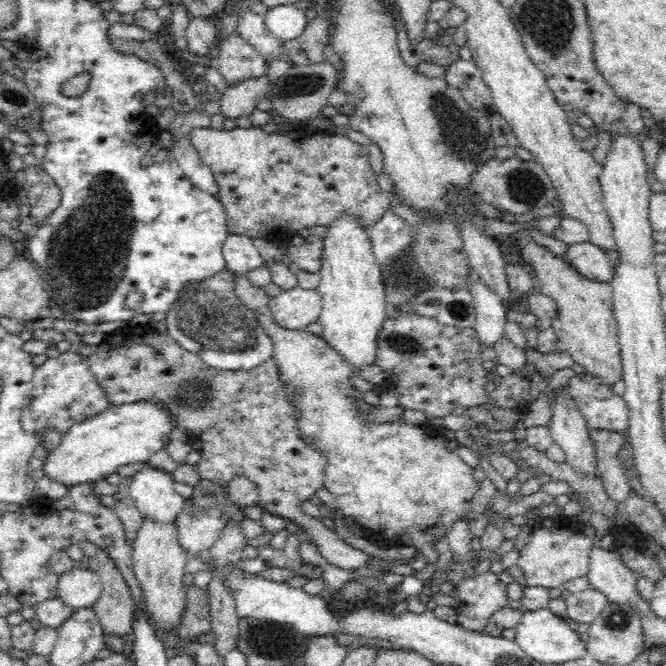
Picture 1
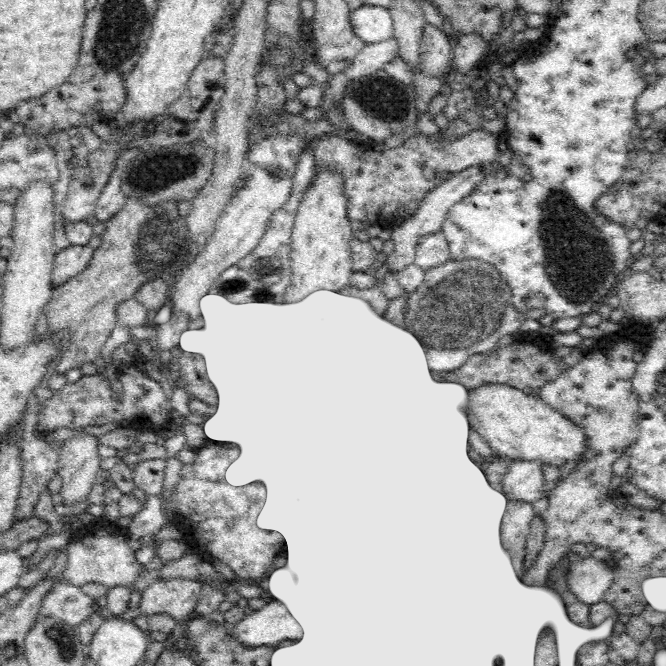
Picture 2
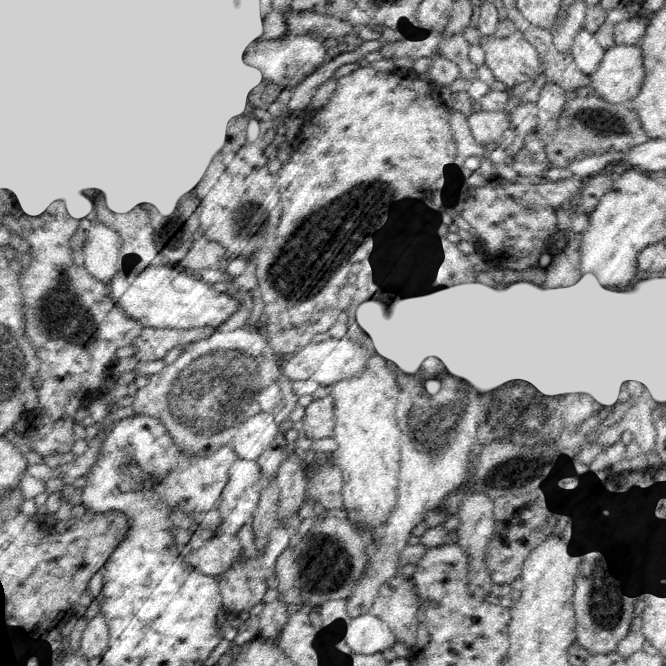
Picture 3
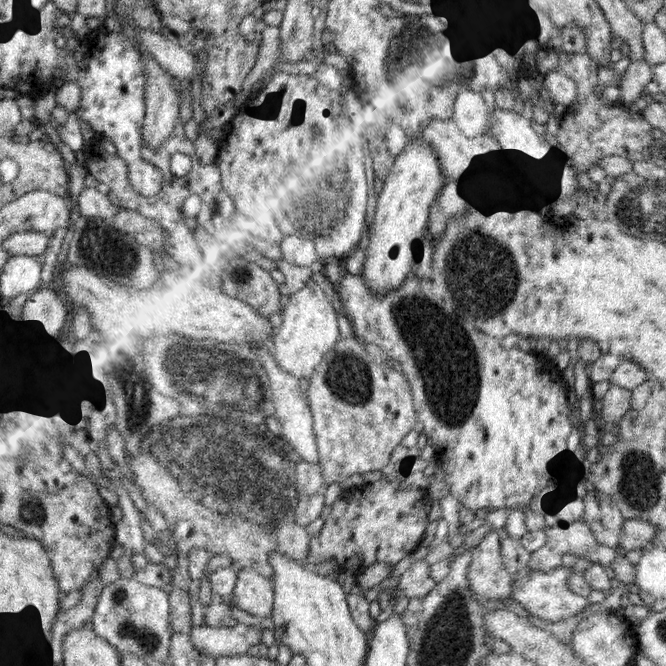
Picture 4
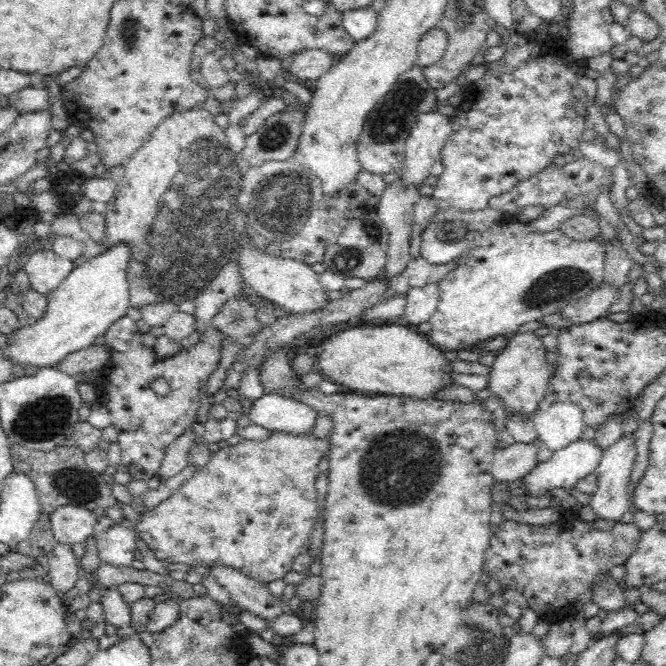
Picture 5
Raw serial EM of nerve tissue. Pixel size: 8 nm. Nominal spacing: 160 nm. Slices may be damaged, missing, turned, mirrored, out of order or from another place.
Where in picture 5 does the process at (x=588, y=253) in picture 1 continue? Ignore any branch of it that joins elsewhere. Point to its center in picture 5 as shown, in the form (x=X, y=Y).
(x=46, y=270)

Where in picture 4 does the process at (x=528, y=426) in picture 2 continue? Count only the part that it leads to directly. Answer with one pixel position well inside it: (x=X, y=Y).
(x=400, y=217)

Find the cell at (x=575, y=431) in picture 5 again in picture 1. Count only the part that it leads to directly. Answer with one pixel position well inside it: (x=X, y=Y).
(x=151, y=490)

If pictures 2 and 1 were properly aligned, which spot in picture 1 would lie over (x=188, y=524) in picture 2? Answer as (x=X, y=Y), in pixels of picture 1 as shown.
(x=477, y=524)

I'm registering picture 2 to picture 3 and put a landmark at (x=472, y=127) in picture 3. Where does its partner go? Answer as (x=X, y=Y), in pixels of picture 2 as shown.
(x=150, y=496)

